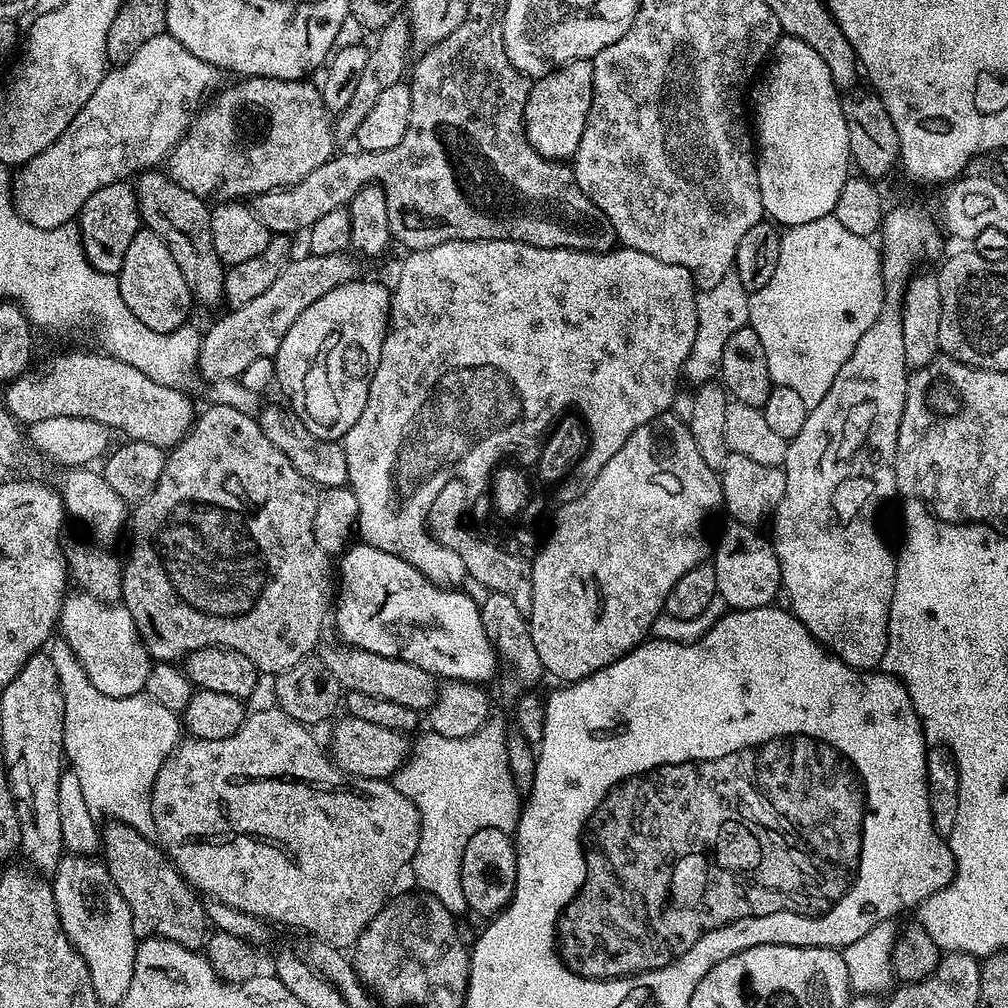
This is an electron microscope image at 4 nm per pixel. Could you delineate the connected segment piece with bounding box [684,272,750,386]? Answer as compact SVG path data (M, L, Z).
M734 272L723 276L717 286L703 289L697 293L698 331L694 346L684 363L684 376L691 385L699 386L713 381L718 375L722 362L723 347L734 331L745 327L749 316L749 293Z

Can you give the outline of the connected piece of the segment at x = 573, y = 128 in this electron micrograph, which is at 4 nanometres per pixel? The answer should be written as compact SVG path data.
M575 60L561 68L555 68L550 74L539 77L529 87L528 101L524 111L524 129L526 138L538 154L547 160L561 162L571 161L572 155L578 150L578 142L582 142L582 130L586 130L586 118L590 114L592 105L592 87L594 86L594 70L591 60Z

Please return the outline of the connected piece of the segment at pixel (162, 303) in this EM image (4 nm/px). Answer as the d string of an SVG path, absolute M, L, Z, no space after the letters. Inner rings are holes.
M147 230L136 233L134 242L130 242L130 250L126 250L118 277L123 301L143 325L154 331L168 332L183 326L189 319L188 311L194 308L192 292L186 286L186 278L182 278L182 270L178 270L178 262L174 262L167 242L158 238L158 234Z

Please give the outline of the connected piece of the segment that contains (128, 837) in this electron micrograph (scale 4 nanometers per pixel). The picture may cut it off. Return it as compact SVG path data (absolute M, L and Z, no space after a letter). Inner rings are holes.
M115 822L107 826L102 832L102 860L130 908L134 934L138 938L173 940L193 950L203 949L210 935L210 923L202 899L180 875L164 849L130 826Z

